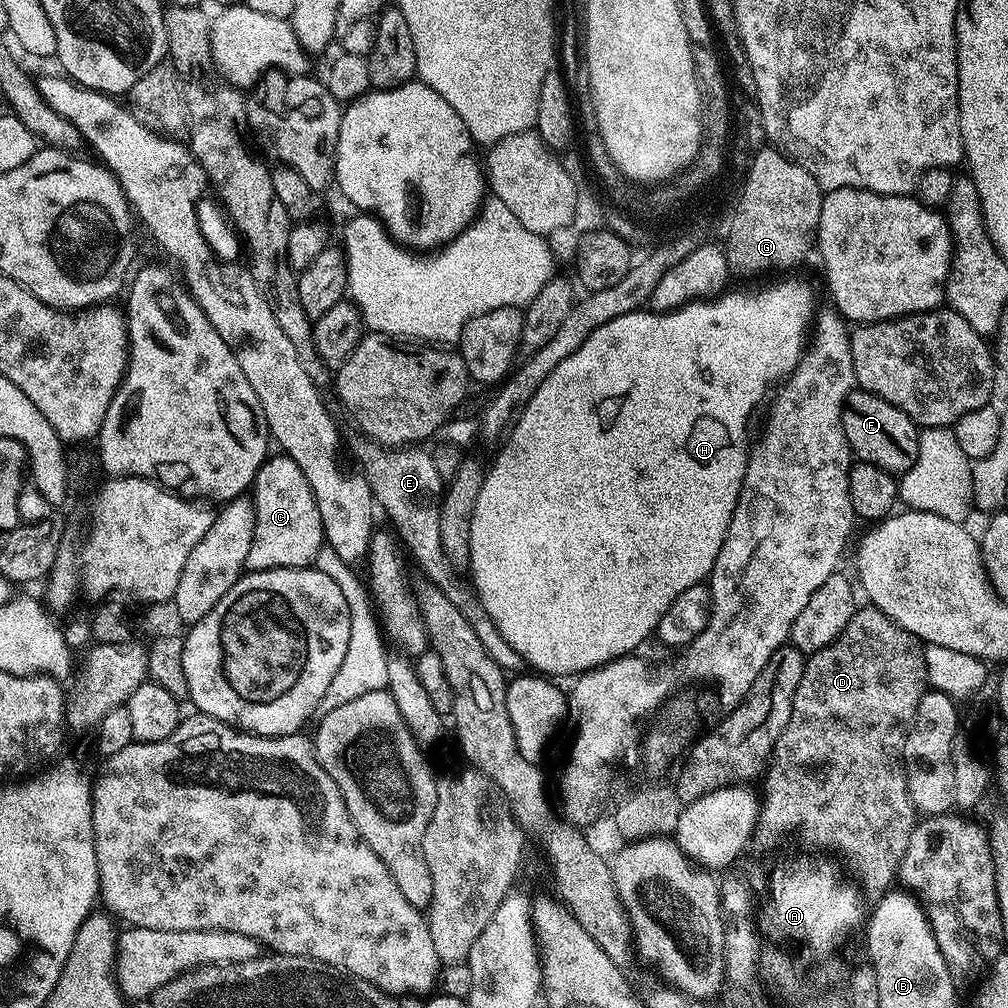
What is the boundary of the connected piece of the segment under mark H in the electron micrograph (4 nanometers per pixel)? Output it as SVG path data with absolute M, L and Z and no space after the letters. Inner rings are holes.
M784 280L784 281L782 281L782 282L781 282L781 284L776 284L776 285L774 285L774 286L773 286L773 288L766 288L766 289L764 289L764 290L763 290L763 291L762 291L762 292L732 292L732 293L731 293L731 292L732 292L732 291L729 291L729 292L728 292L728 293L727 293L727 294L721 294L721 295L719 295L719 296L717 296L717 297L715 297L715 298L708 298L708 299L705 299L705 300L704 300L704 301L703 301L703 302L693 302L693 303L690 303L690 304L685 304L685 305L684 305L684 307L682 307L682 308L677 308L677 309L676 309L676 311L674 311L674 312L654 312L654 311L651 311L651 310L637 310L637 311L635 311L635 312L631 312L631 313L630 313L630 314L626 314L626 315L625 315L625 316L619 316L619 317L618 317L618 318L614 318L614 319L613 319L613 320L611 320L611 321L610 321L610 322L606 322L606 326L598 326L598 330L594 330L594 331L593 331L593 332L592 332L592 333L591 333L591 334L590 334L590 336L589 336L589 337L588 337L588 338L586 338L586 340L585 340L585 341L584 341L584 342L582 342L582 344L581 344L581 345L580 345L580 346L578 346L578 348L577 348L577 349L576 349L576 350L574 350L574 352L573 352L573 353L572 353L572 354L570 354L570 356L569 356L569 357L568 357L568 358L562 358L562 362L558 362L558 364L557 364L557 365L556 365L556 366L554 366L554 370L550 370L550 374L549 374L549 375L548 375L548 376L547 376L547 378L546 378L546 379L544 379L544 381L543 381L543 382L541 382L541 384L540 384L540 385L539 385L539 386L538 386L538 387L537 387L537 388L536 388L536 389L535 389L535 390L534 390L534 392L533 392L533 394L532 394L532 396L531 396L531 397L529 397L529 399L528 399L528 401L527 401L527 402L526 402L526 403L525 403L525 404L524 404L524 406L523 406L523 408L521 408L521 409L520 409L520 411L519 411L519 413L518 413L518 415L517 415L517 417L516 417L516 419L515 419L515 421L514 421L514 423L513 423L513 424L512 424L512 425L511 425L511 428L512 428L512 427L513 427L513 428L512 428L512 433L510 433L510 434L509 434L509 436L508 436L508 441L506 441L506 442L505 442L505 444L504 444L504 449L502 449L502 450L501 450L501 452L500 452L500 453L498 453L498 454L497 454L497 456L496 456L496 461L494 461L494 462L493 462L493 464L492 464L492 469L491 469L491 468L490 468L490 467L489 467L489 468L488 468L488 469L487 469L487 471L485 471L485 473L484 473L484 481L483 481L483 482L482 482L482 490L478 490L478 498L477 498L477 499L476 499L476 501L475 501L475 502L474 502L474 510L473 510L473 511L472 511L472 521L471 521L471 522L470 522L470 577L471 577L471 576L472 576L472 581L470 581L470 584L471 584L471 587L472 587L472 588L473 588L473 589L474 589L474 595L475 595L475 597L476 597L476 599L477 599L477 600L479 600L479 601L480 601L480 605L481 605L481 606L482 606L482 607L484 607L484 609L485 609L485 610L486 610L486 614L487 614L487 615L488 615L488 616L489 616L489 617L490 617L490 619L492 619L492 621L493 621L493 622L494 622L494 626L495 626L495 627L496 627L496 629L497 629L497 630L499 630L499 632L500 632L500 633L501 633L501 634L502 634L502 638L506 638L506 642L510 642L510 646L511 646L511 647L512 647L512 649L513 649L513 650L514 650L514 651L516 651L516 653L517 653L517 654L518 654L518 655L519 655L519 656L520 656L520 659L521 659L521 661L523 661L523 663L524 663L524 664L525 664L525 665L527 665L527 664L533 664L533 666L534 666L534 667L536 667L536 668L533 668L533 669L535 669L535 671L536 671L536 672L537 672L537 673L540 673L540 674L547 674L547 675L548 675L548 676L549 676L549 677L552 677L552 678L560 678L560 677L556 677L556 676L569 676L569 678L572 678L572 677L575 677L575 676L576 676L576 675L577 675L577 674L579 674L579 673L582 673L582 672L591 672L591 671L592 671L592 669L593 669L593 668L600 668L600 667L602 667L602 666L603 666L603 664L609 664L609 663L610 663L610 661L611 661L611 660L618 660L618 659L620 659L620 657L621 657L621 656L626 656L626 655L629 655L629 654L632 654L632 653L635 653L635 652L636 652L636 651L637 651L637 649L636 649L636 647L638 647L638 646L639 646L639 644L640 644L640 643L642 643L642 642L643 642L643 640L644 640L644 639L646 639L646 638L647 638L647 636L648 636L648 635L650 635L650 634L651 634L651 632L652 632L652 635L653 635L653 633L655 633L655 632L656 632L656 631L657 631L657 629L659 629L659 626L660 626L660 619L662 619L662 617L664 617L664 615L665 615L665 614L666 614L666 610L670 610L670 606L671 606L671 605L672 605L672 603L673 603L673 602L674 602L674 598L678 598L678 594L682 594L682 590L686 590L686 589L687 589L687 588L689 588L689 587L690 587L690 586L694 586L694 585L695 585L695 584L696 584L696 583L699 583L699 582L700 582L700 581L701 581L701 580L702 580L702 579L703 579L703 578L704 578L704 577L707 577L707 576L708 576L708 575L709 575L709 573L711 573L711 570L712 570L712 567L713 567L713 566L714 566L714 562L715 562L715 561L716 561L716 559L717 559L717 558L718 558L718 550L719 550L719 549L720 549L720 547L721 547L721 546L722 546L722 542L723 542L723 541L724 541L724 535L725 535L725 534L726 534L726 530L727 530L727 529L728 529L728 526L729 526L729 524L730 524L730 518L731 518L731 517L732 517L732 511L733 511L733 510L734 510L734 506L735 506L735 505L736 505L736 498L737 498L737 494L738 494L738 493L739 493L739 492L740 492L740 483L741 483L741 481L742 481L742 480L743 480L743 473L744 473L744 470L745 470L745 466L746 466L746 464L747 464L747 453L748 453L748 444L747 444L747 442L746 442L746 444L745 444L745 442L744 442L744 438L745 438L745 436L746 436L746 420L747 420L747 418L748 418L748 414L749 414L749 412L750 412L750 408L751 408L751 407L752 407L752 406L753 406L753 404L754 404L754 400L755 400L755 399L756 399L756 398L757 398L757 397L758 397L758 396L759 396L759 394L760 394L760 380L762 380L762 379L764 379L764 378L765 378L765 377L766 377L766 376L767 376L767 374L768 374L768 363L770 363L770 362L771 362L771 360L772 360L772 359L776 359L776 360L780 360L780 359L782 359L782 358L783 358L783 356L792 356L792 357L791 357L791 358L794 358L794 357L797 357L797 356L798 356L798 355L799 355L799 354L800 354L800 353L801 353L801 350L802 350L802 344L801 344L801 348L800 348L800 338L801 338L801 337L802 337L802 336L803 336L803 334L804 334L804 327L806 327L806 326L807 326L807 324L808 324L808 311L810 311L810 310L811 310L811 308L812 308L812 300L811 300L811 298L810 298L810 297L808 297L808 288L807 288L807 286L806 286L806 285L804 285L804 284L799 284L799 282L798 282L798 281L796 281L796 280Z

